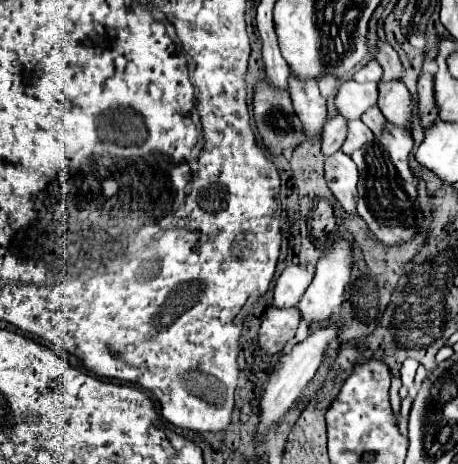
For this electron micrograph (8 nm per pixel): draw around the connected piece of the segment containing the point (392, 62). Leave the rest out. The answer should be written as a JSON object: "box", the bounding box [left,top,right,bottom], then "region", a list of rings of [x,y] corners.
{"box":[376,42,404,82],"region":[[[378,42],[378,54],[376,60],[384,68],[384,82],[402,82],[404,66],[398,58],[398,52],[388,42]]]}

